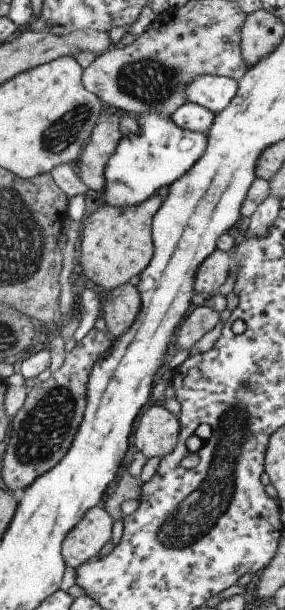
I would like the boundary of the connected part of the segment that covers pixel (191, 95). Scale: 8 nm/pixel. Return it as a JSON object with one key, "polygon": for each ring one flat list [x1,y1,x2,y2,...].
{"polygon":[[199,75,188,84,185,96,190,103,203,105,218,115,233,102,238,88,238,80,234,77]]}

